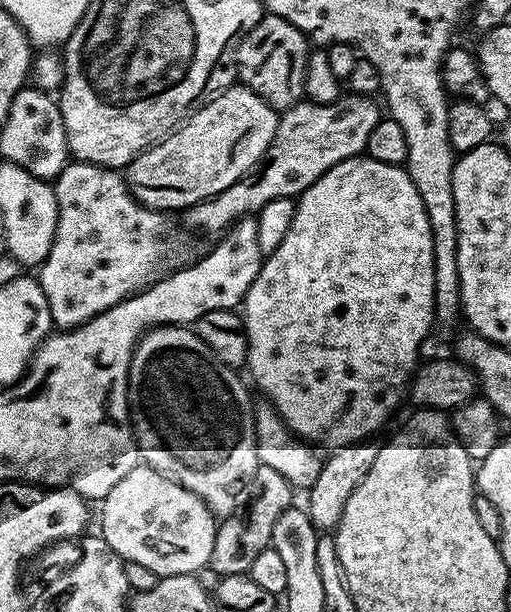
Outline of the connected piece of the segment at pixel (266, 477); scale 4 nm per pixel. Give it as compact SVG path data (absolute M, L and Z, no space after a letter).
M261 465L255 469L253 489L245 505L216 525L213 556L209 563L210 573L216 576L248 573L255 557L269 549L273 524L280 519L283 512L293 506L291 494L293 495L293 487L289 480L285 480L285 476L281 476L276 469Z

